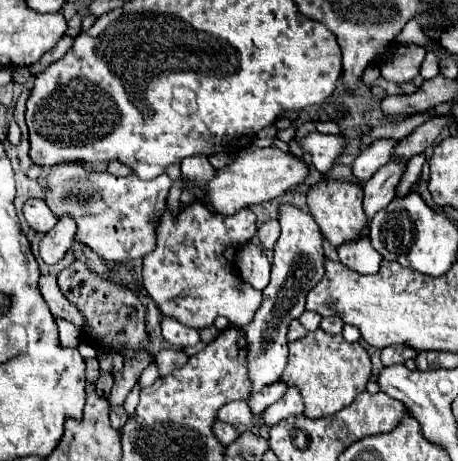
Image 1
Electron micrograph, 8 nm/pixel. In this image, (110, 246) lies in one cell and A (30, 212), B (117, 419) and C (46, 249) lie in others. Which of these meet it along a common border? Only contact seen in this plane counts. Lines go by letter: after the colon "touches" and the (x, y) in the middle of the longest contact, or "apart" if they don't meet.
A: touches (49, 208)
B: apart
C: touches (73, 221)

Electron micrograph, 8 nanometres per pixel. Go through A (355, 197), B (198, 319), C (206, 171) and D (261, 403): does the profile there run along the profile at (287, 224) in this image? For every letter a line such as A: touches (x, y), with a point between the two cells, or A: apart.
A: touches (316, 223)
B: touches (256, 311)
C: apart
D: touches (265, 386)

